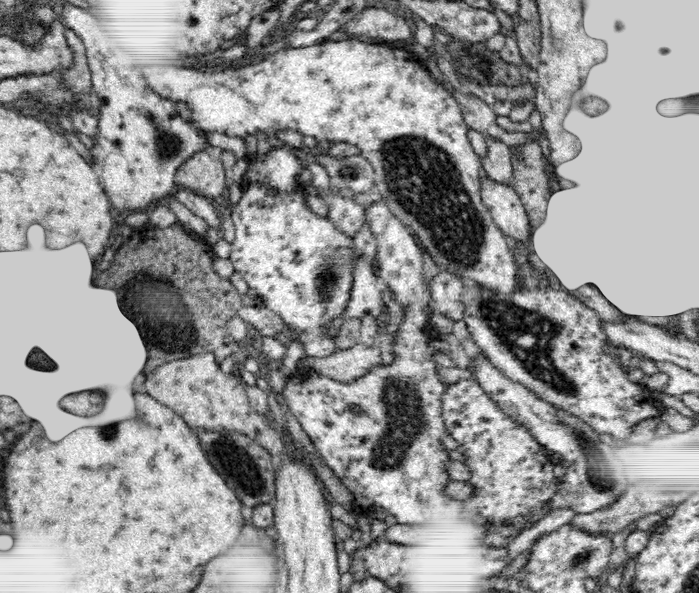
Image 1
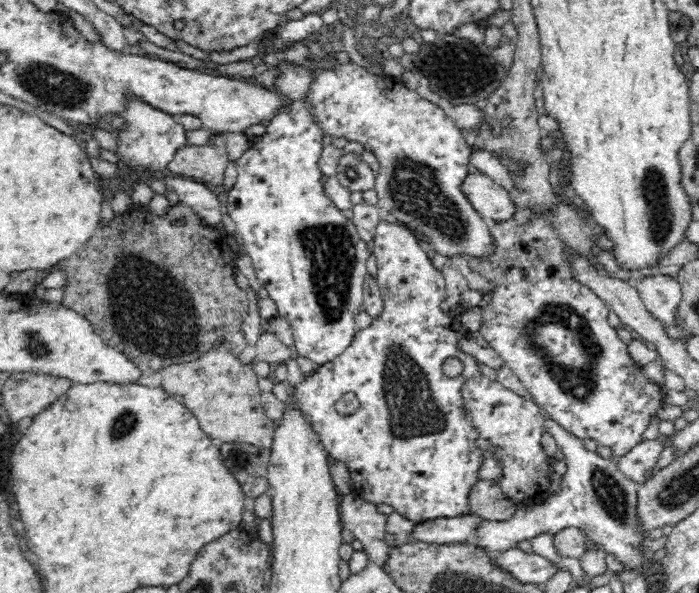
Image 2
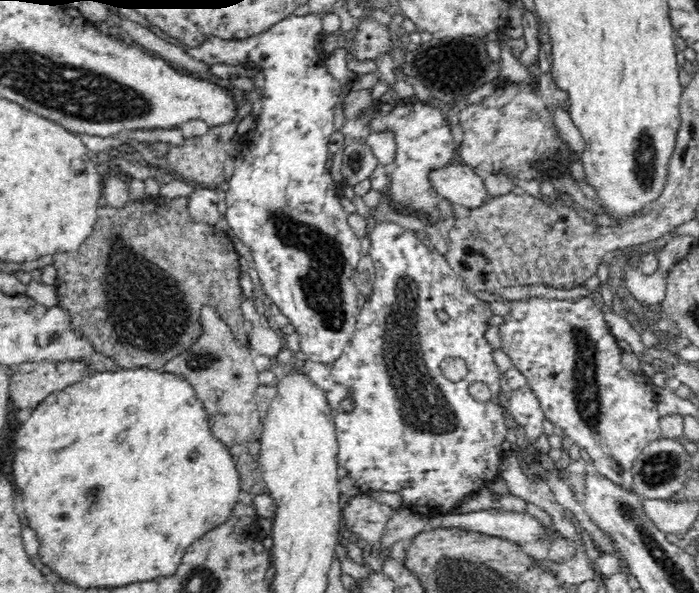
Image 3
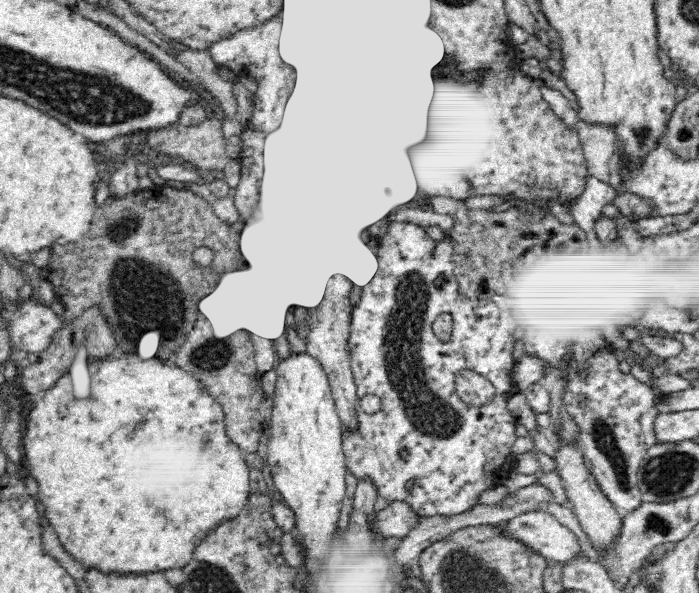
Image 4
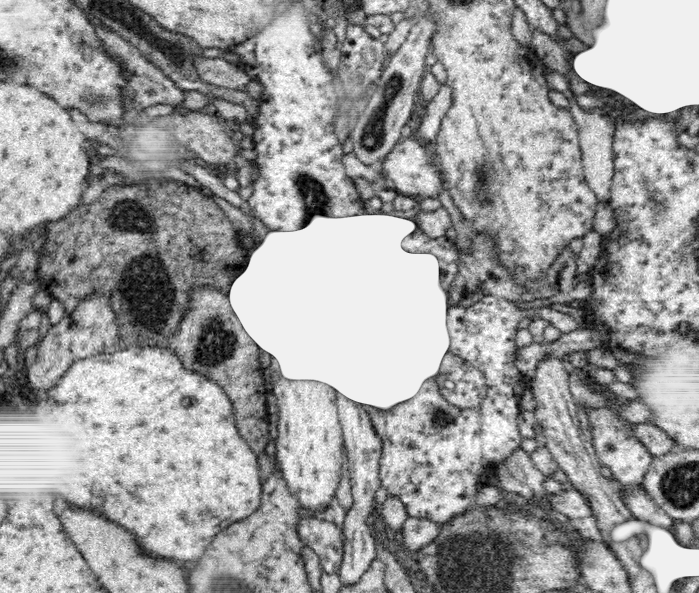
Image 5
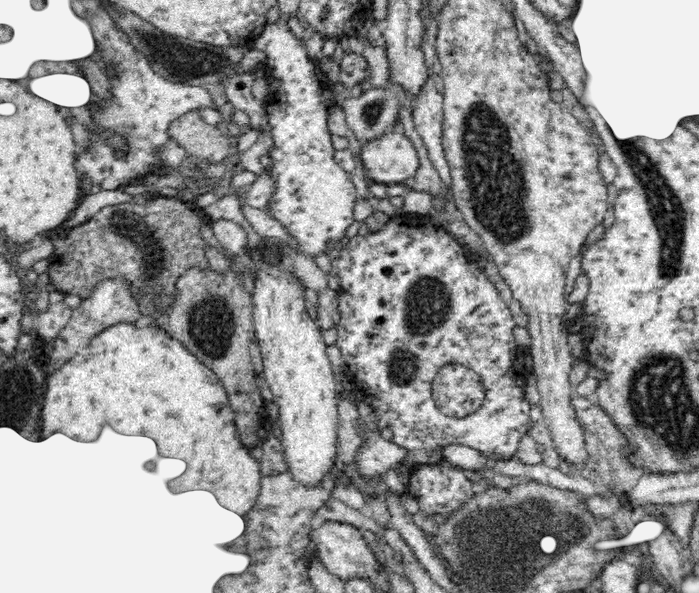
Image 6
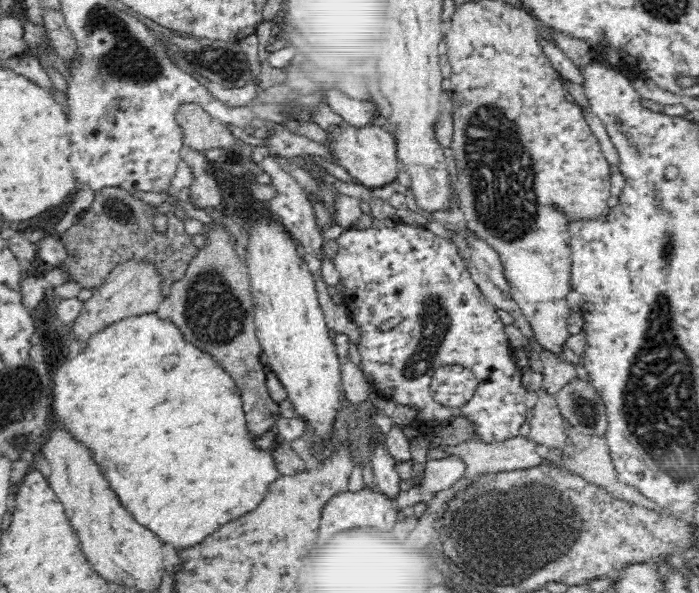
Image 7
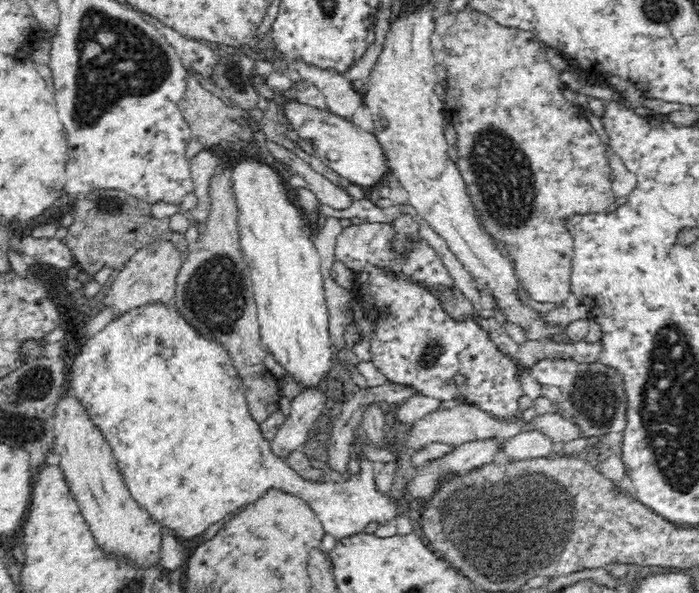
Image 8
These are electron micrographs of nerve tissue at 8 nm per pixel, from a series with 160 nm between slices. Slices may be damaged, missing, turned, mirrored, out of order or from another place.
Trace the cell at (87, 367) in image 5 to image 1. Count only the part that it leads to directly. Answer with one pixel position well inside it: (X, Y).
(107, 497)

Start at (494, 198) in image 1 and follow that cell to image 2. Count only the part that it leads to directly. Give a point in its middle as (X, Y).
(493, 202)

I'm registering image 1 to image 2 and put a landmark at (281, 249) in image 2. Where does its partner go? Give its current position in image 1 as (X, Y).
(278, 252)

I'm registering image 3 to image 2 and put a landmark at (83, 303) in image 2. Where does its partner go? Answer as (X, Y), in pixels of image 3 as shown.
(82, 303)

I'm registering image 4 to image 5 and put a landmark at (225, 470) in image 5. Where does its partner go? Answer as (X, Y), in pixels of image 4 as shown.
(219, 470)

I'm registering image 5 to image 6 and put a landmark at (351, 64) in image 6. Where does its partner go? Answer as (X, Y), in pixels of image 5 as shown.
(355, 67)

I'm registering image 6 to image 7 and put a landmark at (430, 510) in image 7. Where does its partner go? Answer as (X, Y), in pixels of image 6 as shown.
(432, 513)

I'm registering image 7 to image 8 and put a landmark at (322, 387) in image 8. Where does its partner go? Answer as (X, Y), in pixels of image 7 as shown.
(327, 390)

